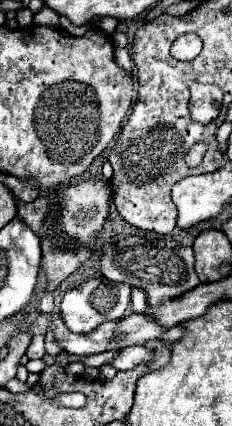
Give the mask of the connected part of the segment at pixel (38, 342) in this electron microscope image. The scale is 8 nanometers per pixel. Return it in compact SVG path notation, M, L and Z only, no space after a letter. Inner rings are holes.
M33 336L29 348L27 348L27 358L43 358L45 356L45 348L43 348L45 338L43 336Z

